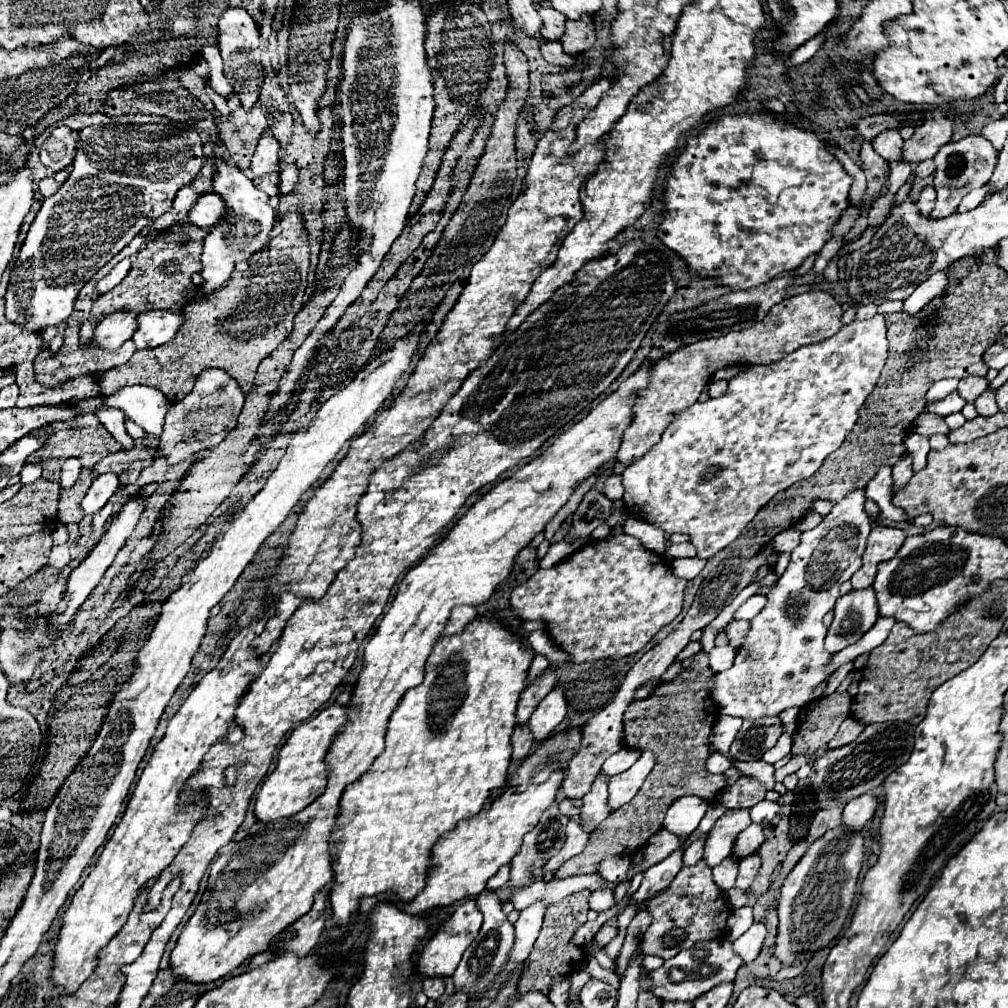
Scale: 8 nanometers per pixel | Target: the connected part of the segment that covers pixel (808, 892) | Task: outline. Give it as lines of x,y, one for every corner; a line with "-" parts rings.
839,826
815,840
803,858
783,880
777,900
777,940
773,956
787,966
799,964
805,954
815,954
843,934
851,918
853,900
857,894
857,878
865,862
863,834
847,826

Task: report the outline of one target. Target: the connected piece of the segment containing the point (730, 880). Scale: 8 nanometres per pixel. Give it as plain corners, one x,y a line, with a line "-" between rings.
725,858
719,866
713,868
713,880
721,890
729,890
735,886
735,878
737,878
737,868
739,868
739,860
735,858

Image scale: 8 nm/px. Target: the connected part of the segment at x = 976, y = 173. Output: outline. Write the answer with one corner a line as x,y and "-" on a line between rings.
967,136
959,142
949,142
941,146
937,156
933,158
937,166
935,180
933,180
933,186
937,190
937,204
935,204
935,210
931,212
931,218
945,218
953,214
967,192
987,184
987,178
991,178
997,166
997,158
999,158
999,152
983,136

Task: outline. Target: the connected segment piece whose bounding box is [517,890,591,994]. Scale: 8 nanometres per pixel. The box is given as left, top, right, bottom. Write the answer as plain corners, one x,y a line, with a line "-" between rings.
581,890
581,892
575,892
575,894
563,898
561,902
551,904
547,908
541,934
533,946
533,952
527,958
525,970
523,970
519,984
517,984
517,988
521,992
531,990
531,988
539,988
539,990
543,990
543,994
547,994
549,984
557,974
573,974
575,970
581,970
583,960
585,960
585,950
583,950
583,946
573,946
571,936
581,924
587,922
587,912
589,912
587,898
589,898
589,894
591,894
591,890

